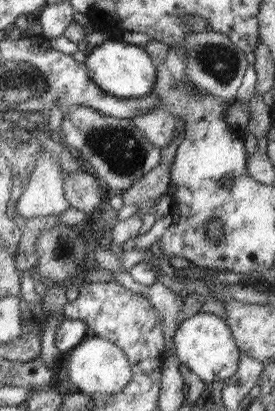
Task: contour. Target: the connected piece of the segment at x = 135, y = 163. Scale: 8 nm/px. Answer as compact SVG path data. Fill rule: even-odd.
M83 106L71 108L61 122L60 137L68 148L89 161L110 193L121 193L160 165L161 149L153 146L130 120L117 119Z

